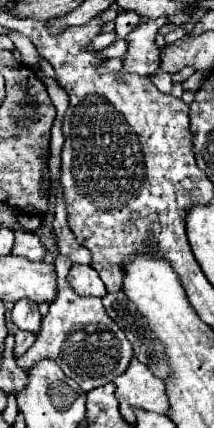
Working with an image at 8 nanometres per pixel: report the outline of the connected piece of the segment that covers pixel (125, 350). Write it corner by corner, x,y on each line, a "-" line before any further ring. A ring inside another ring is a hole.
64,255
56,257
56,273
58,273
58,297
50,305
48,315
42,319
42,331
36,337
36,343
18,357
18,367
30,371
40,359
52,359
66,373
66,377
74,379
82,391
92,391
114,381
122,375
132,361
132,345
126,339
124,331
106,315
104,305
98,297
80,297
76,295
66,275
70,271
70,259

